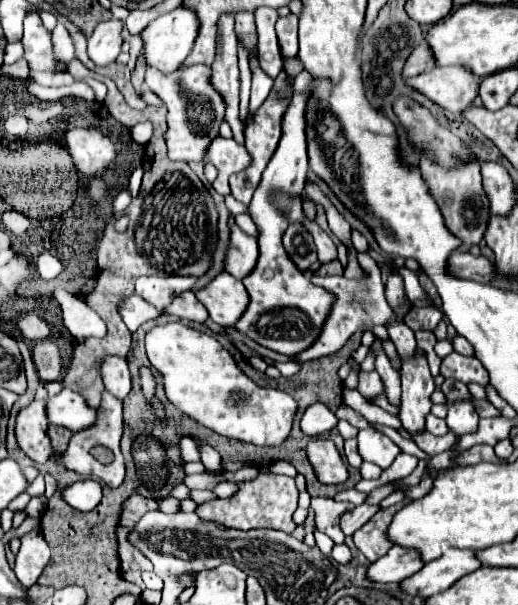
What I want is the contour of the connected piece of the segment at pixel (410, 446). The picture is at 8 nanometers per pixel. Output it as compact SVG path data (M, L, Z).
M372 425L374 428L378 429L380 432L384 433L387 437L392 439L396 445L398 445L402 452L408 453L410 455L416 456L418 459L424 459L428 462L431 460L431 456L422 451L412 440L407 440L400 435L398 431L390 427L381 425Z

